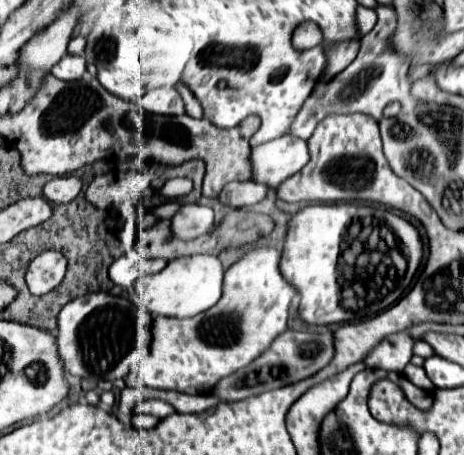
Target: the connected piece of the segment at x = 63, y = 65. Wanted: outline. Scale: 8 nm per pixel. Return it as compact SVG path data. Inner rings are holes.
M65 54L53 68L51 74L59 80L79 80L85 74L85 58L83 56L73 56L73 54Z

